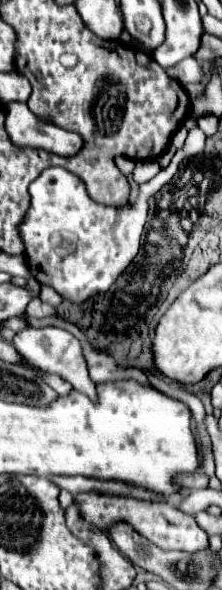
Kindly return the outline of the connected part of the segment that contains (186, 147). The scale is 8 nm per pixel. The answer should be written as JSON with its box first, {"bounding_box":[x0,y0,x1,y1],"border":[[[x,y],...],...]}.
{"bounding_box":[18,127,206,301],"border":[[[200,127],[190,129],[186,143],[176,151],[170,165],[140,187],[136,203],[120,209],[94,203],[82,181],[62,167],[48,167],[42,171],[42,175],[30,185],[30,209],[18,225],[24,243],[24,259],[32,277],[42,285],[52,287],[66,301],[88,301],[98,293],[106,293],[140,249],[148,197],[170,181],[184,159],[202,153],[204,141],[206,135]]]}

